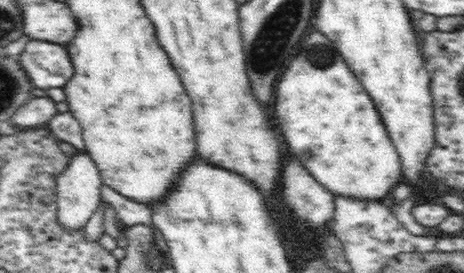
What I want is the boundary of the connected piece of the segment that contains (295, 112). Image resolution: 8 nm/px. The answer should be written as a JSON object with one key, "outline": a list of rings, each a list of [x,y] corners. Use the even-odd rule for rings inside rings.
{"outline":[[[310,30],[306,35],[303,35],[302,41],[300,42],[300,51],[297,52],[295,56],[292,57],[292,60],[287,65],[287,68],[283,71],[280,77],[280,82],[277,83],[275,86],[275,101],[274,104],[274,115],[277,117],[276,124],[278,125],[278,129],[280,130],[280,133],[283,135],[282,141],[284,141],[288,147],[288,149],[292,150],[292,153],[296,154],[296,157],[300,157],[300,161],[304,163],[304,167],[314,175],[314,178],[316,178],[316,181],[320,182],[321,185],[324,185],[325,189],[330,190],[332,194],[336,195],[336,197],[345,197],[345,195],[364,195],[364,197],[374,197],[374,199],[361,199],[361,197],[350,197],[350,198],[360,198],[360,201],[380,201],[382,200],[382,195],[386,195],[386,193],[390,193],[392,191],[392,187],[400,181],[400,154],[398,154],[398,150],[396,150],[396,146],[392,147],[392,138],[388,135],[388,130],[385,129],[384,122],[380,121],[380,112],[376,109],[376,104],[372,101],[372,98],[369,97],[369,94],[364,90],[364,87],[361,86],[359,79],[356,77],[356,74],[350,69],[350,66],[344,61],[344,58],[338,53],[338,50],[336,47],[334,47],[334,44],[324,33],[318,31],[318,30]]]}

